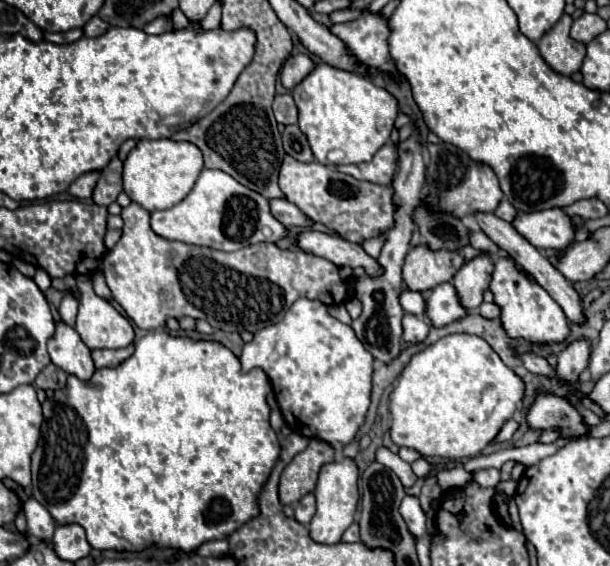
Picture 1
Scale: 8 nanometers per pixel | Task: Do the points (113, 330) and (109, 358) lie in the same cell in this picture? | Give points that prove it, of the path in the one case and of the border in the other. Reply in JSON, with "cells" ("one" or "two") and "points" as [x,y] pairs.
{"cells":"two","points":[[92,351],[96,349],[114,350],[134,345]]}

